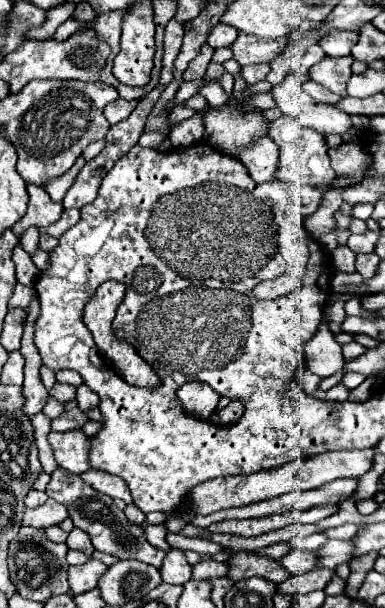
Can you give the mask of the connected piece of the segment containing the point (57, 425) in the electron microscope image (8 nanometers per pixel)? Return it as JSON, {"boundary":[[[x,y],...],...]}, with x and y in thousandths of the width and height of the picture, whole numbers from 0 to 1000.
{"boundary":[[[197,669],[182,676],[166,676],[156,686],[135,689],[135,709],[182,709],[182,706],[208,706],[229,686]]]}

